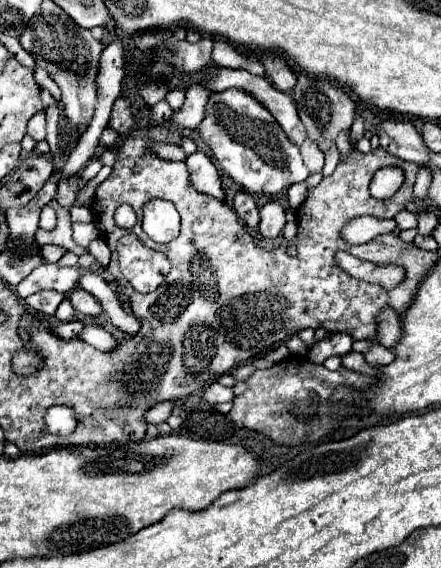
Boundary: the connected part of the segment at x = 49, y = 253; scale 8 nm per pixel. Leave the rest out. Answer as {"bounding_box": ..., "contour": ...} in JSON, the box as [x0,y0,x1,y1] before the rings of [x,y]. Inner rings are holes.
{"bounding_box":[42,244,66,262],"contour":[[[54,244],[42,246],[42,256],[46,258],[46,262],[58,262],[64,256],[64,252],[66,252],[66,248],[62,248],[62,246],[54,246]]]}

